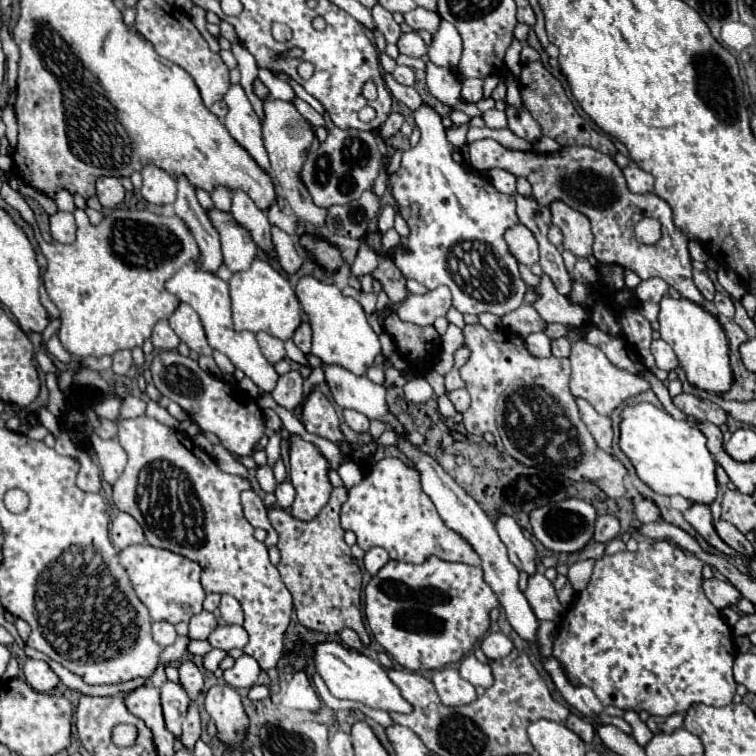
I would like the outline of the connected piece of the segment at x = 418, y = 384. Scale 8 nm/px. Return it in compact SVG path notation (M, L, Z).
M415 378L415 380L409 380L405 386L403 386L403 392L405 392L405 398L411 400L411 402L427 402L433 398L433 388L429 386L429 382L425 378Z

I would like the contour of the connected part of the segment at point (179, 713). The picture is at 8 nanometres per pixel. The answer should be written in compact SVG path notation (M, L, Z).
M165 682L161 686L161 706L165 716L165 726L173 736L181 736L181 724L185 720L189 708L189 696L181 684Z

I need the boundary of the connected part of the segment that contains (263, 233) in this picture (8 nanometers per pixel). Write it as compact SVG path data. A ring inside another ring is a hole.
M233 190L231 212L241 226L249 228L255 244L259 248L263 248L267 254L275 256L273 242L271 242L271 224L269 224L265 212L261 208L257 208L255 202L243 190Z

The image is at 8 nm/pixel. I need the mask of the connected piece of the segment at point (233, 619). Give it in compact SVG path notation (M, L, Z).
M223 594L219 610L221 610L221 618L227 624L243 624L243 608L241 608L241 604L233 596Z

